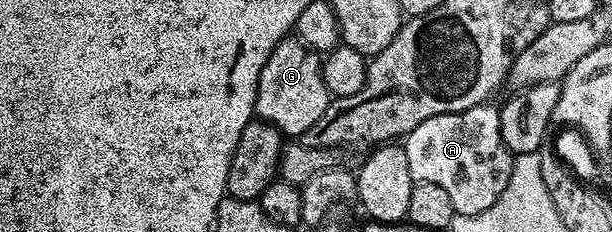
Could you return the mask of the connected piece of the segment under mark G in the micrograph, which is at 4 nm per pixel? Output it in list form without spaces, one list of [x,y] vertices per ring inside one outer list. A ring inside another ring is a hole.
[[[286,37],[267,57],[263,73],[259,73],[257,96],[253,110],[256,118],[278,129],[285,137],[303,137],[327,109],[330,93],[323,85],[322,56],[305,47],[295,37]]]

